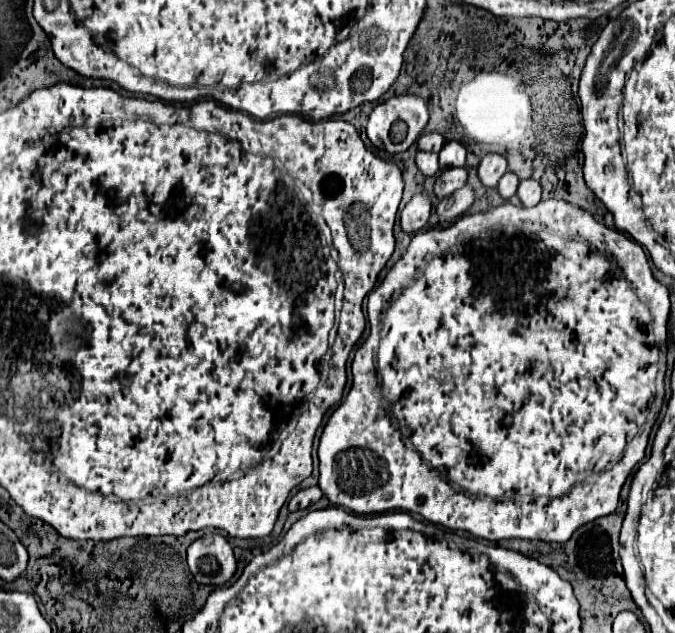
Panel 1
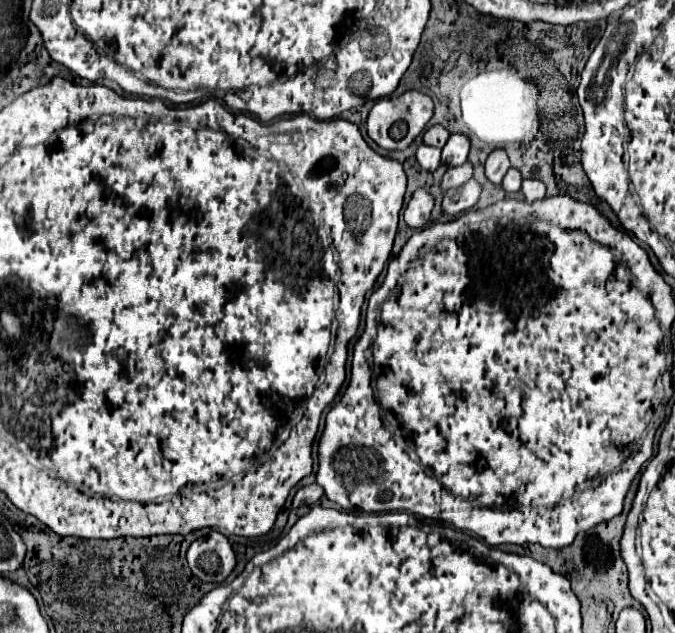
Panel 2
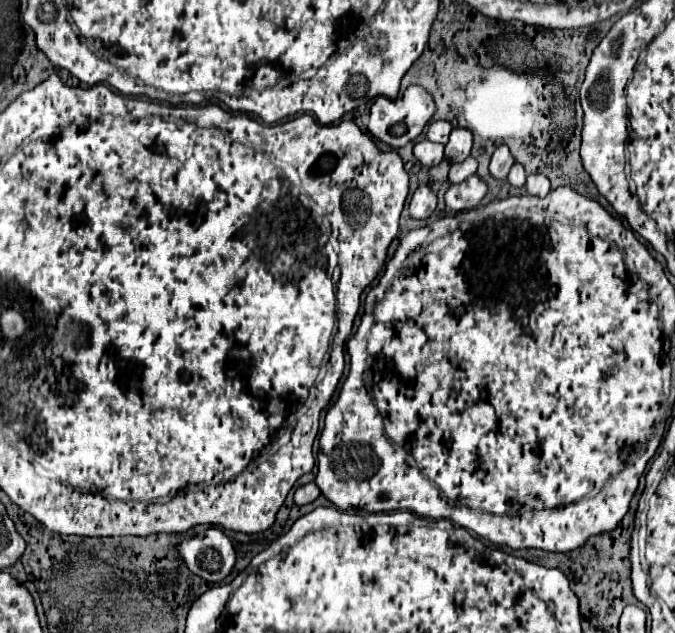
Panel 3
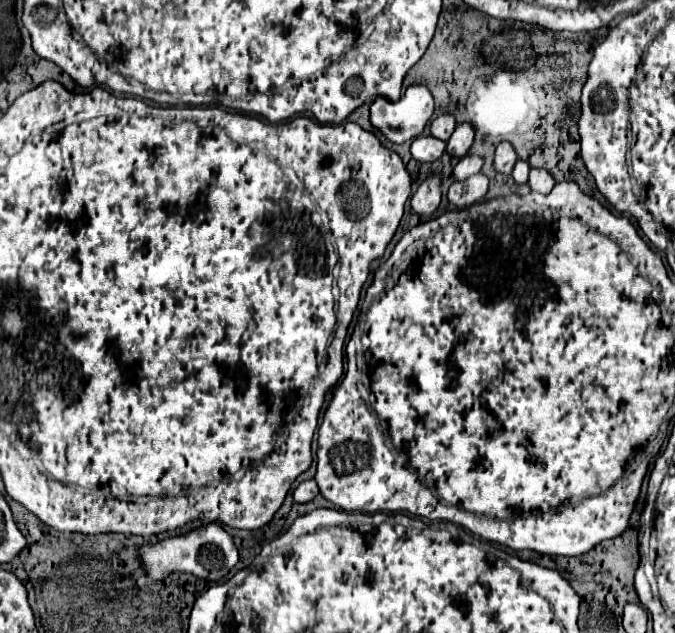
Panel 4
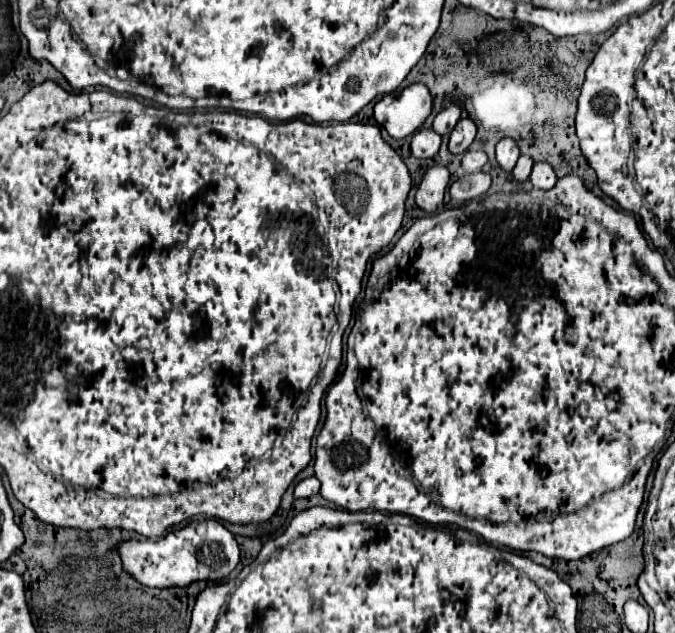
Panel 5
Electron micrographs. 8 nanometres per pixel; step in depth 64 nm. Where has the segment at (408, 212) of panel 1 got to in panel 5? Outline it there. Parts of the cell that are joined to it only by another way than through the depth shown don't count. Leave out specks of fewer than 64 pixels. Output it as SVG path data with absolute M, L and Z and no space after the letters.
M436 164L436 166L428 168L416 190L418 208L422 208L424 212L434 212L444 200L448 182L450 182L450 172L446 166Z

